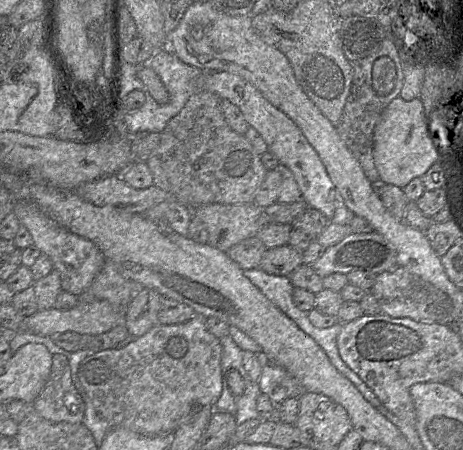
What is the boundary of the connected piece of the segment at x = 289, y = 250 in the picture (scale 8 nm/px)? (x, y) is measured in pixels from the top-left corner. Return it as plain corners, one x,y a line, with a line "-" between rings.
288,244
267,248
258,268
268,274
289,276
291,272
303,264
302,252

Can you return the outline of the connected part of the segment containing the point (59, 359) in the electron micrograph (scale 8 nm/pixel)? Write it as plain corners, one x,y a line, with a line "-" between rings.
64,355
52,356
49,378
31,406
41,417
53,423
83,422
85,403
72,382
69,361

